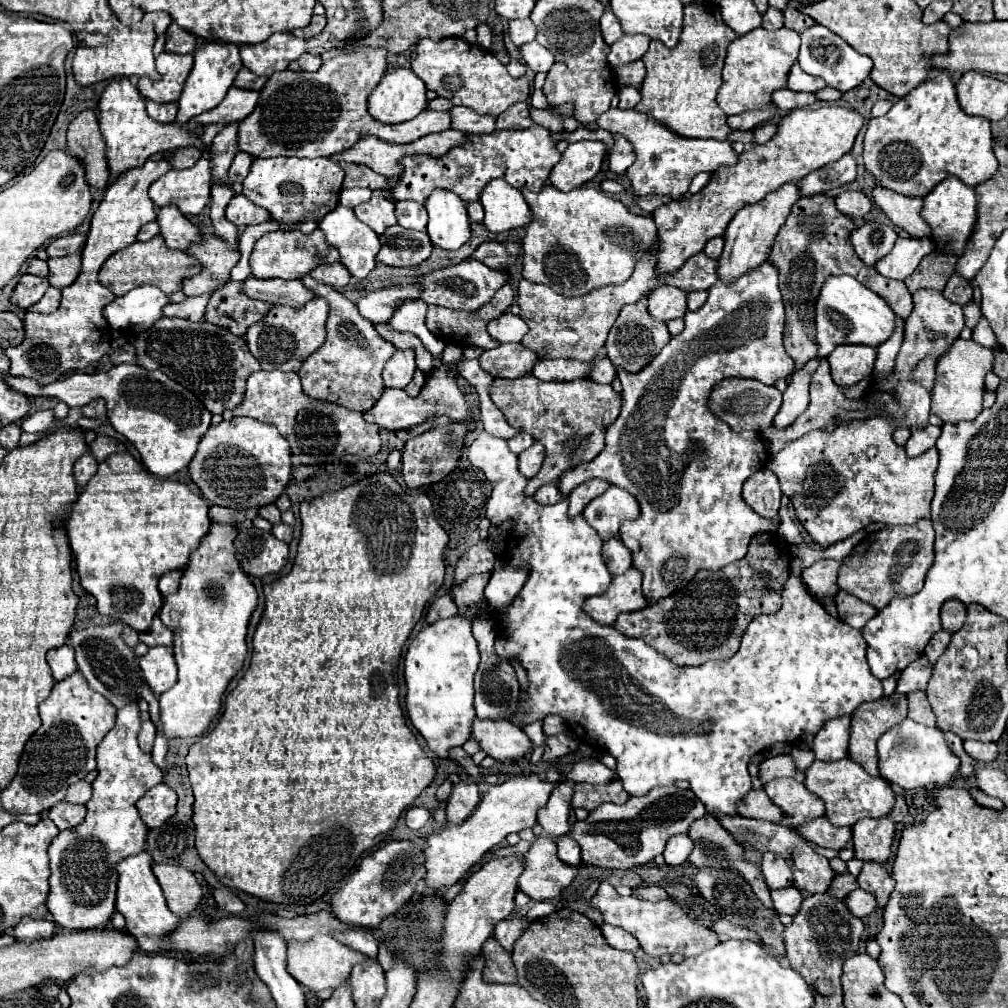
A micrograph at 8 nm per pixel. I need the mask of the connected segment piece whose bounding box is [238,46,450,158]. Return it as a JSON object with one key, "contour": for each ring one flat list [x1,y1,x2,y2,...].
{"contour":[[382,46,356,48,350,54,336,54,334,58,326,60,316,72,274,72,260,90,260,100,254,112,240,122,240,150,252,154,254,158,330,158,352,148,364,134,378,136,380,140,394,144,408,144,426,134,448,130,448,112,422,110,414,120,408,120,406,124,378,124,378,120,368,114,366,98,386,72,386,54,386,48]]}

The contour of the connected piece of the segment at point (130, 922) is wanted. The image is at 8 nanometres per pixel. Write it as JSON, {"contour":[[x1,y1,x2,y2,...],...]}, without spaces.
{"contour":[[140,852,136,856,128,856,118,864,118,896,116,896,116,910,126,918,126,930,136,938,138,946,144,952,160,954,164,952,162,944,170,940,172,932,178,928,182,918,170,912,162,888,152,872,152,856,148,852]]}

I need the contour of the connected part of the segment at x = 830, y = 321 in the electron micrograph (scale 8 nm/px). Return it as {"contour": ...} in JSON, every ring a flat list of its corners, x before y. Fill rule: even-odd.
{"contour":[[828,276,816,300,816,346,818,358,826,358,840,344,866,344,876,348,894,330,892,308,852,276]]}

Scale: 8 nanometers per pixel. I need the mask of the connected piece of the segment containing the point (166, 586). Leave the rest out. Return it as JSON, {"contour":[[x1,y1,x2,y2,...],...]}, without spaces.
{"contour":[[170,570,170,572,162,574,162,578,160,578,160,592,162,592,162,596,172,594,172,592,178,590,182,574,184,574,184,570]]}

